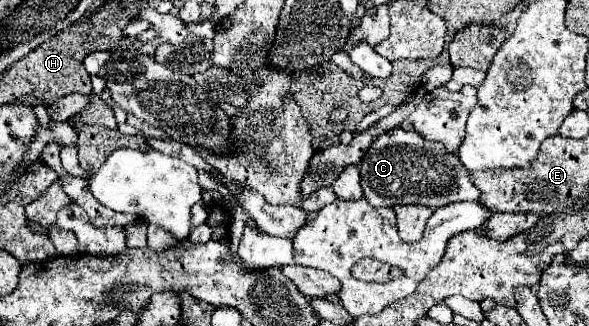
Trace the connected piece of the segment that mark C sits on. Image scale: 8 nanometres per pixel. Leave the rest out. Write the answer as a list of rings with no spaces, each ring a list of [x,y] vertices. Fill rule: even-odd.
[[[401,128],[387,130],[373,140],[363,154],[359,172],[363,196],[375,208],[397,204],[423,204],[437,208],[451,202],[479,200],[479,190],[473,186],[469,170],[465,170],[457,154],[447,154],[441,144],[427,142],[417,132],[405,132]]]

